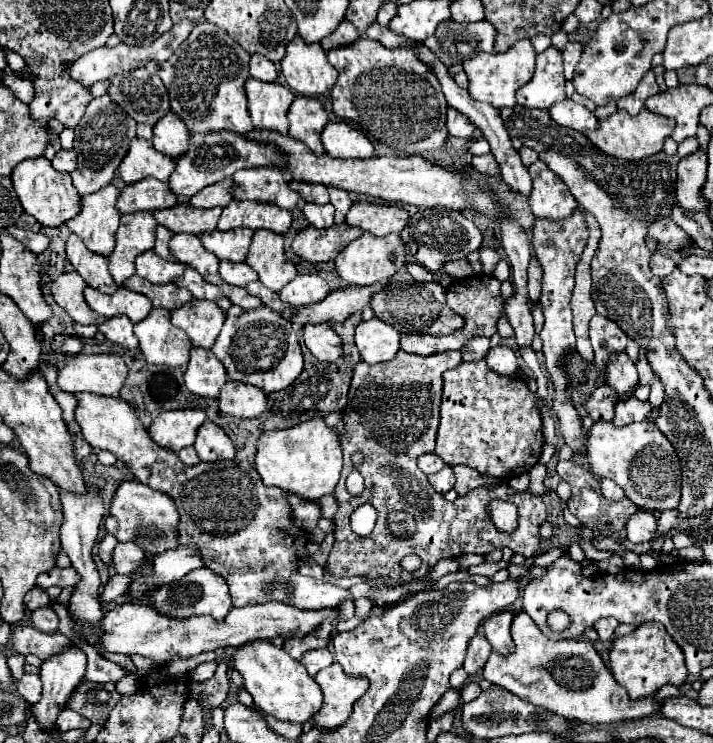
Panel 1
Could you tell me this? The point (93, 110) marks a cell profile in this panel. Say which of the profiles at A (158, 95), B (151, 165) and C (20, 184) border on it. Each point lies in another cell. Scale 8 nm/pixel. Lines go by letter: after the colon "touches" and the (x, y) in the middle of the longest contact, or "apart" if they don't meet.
A: touches (121, 109)
B: touches (125, 153)
C: touches (74, 186)

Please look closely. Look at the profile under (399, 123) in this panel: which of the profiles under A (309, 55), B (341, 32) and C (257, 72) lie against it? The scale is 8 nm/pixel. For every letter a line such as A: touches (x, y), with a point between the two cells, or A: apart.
A: touches (333, 66)
B: touches (342, 45)
C: apart

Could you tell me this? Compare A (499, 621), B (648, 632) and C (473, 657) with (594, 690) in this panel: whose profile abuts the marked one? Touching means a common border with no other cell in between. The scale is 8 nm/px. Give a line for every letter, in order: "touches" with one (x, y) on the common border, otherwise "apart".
A: touches (511, 638)
B: touches (626, 690)
C: touches (486, 660)

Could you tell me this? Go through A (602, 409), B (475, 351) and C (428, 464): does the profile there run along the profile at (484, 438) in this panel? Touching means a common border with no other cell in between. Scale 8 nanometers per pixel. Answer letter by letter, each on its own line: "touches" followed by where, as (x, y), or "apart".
A: apart
B: touches (473, 361)
C: touches (440, 457)

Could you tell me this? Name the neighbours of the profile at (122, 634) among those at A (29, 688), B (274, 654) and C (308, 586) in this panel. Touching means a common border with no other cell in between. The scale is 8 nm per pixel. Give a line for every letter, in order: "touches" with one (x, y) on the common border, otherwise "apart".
A: apart
B: touches (252, 640)
C: touches (313, 609)

